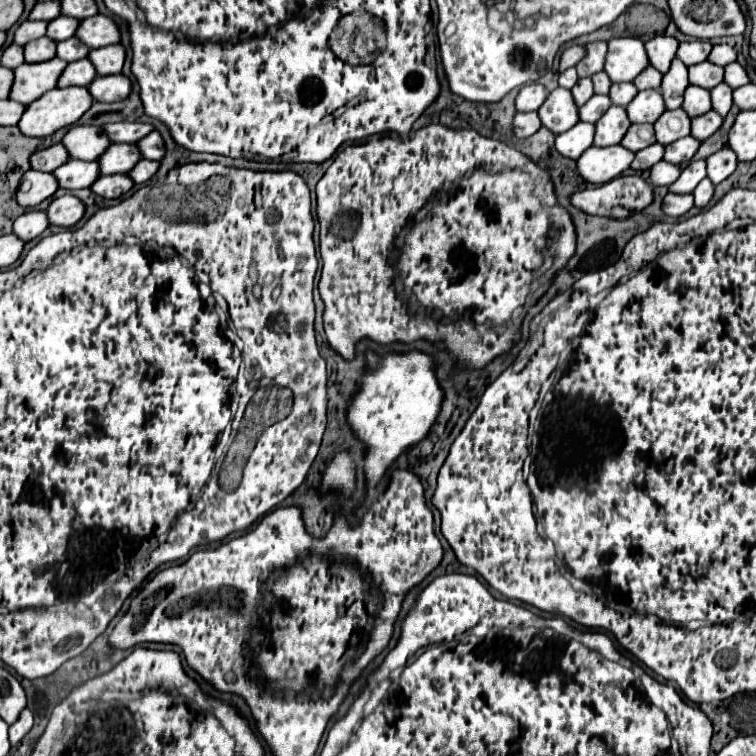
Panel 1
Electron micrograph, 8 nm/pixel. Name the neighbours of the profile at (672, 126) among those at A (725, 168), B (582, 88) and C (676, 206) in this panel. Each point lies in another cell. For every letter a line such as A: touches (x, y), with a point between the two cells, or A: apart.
A: apart
B: apart
C: apart

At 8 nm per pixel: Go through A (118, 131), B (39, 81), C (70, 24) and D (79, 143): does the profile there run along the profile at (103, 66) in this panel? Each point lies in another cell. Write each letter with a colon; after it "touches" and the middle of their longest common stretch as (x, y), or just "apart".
A: apart
B: apart
C: apart
D: apart

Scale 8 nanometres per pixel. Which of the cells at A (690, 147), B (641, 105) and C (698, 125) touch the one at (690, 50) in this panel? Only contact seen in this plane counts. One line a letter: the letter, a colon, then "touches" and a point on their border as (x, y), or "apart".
A: apart
B: apart
C: apart

